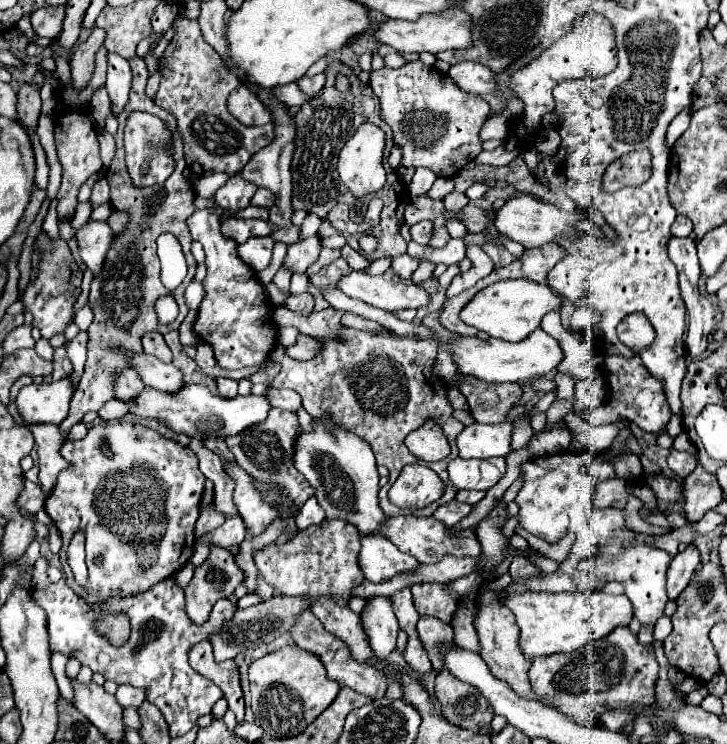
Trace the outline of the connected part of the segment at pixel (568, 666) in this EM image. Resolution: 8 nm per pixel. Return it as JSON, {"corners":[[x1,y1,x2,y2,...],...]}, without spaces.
{"corners":[[628,627,614,629,608,637,588,643,574,653,556,653,534,657,528,679,538,701,560,709,578,725,594,727,610,703,620,701,652,701,658,663,654,653,638,643]]}

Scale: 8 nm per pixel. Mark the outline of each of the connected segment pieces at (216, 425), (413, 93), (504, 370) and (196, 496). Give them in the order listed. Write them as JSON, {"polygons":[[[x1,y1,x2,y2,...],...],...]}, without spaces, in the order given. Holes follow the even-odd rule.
{"polygons":[[[186,383,182,391,174,395,146,387,146,391,138,397,138,401,130,403,130,411,142,417,164,419,168,421,170,429,176,433,186,433,190,437,200,437,200,439,210,439,210,437,218,439,218,437,238,435,244,429,258,425,260,421,266,421,270,411,270,401,266,395,246,395,246,397,238,395,234,399,224,399,220,395,212,395,204,385]],[[420,59,406,63,398,69,380,69,370,73,370,87,380,99,380,117,392,127,394,143,402,147,402,165,404,167,428,167,438,177,456,175,468,161,472,161,480,151,482,143,478,131,490,113,490,105,472,93,462,91,446,73,436,67,424,65]],[[536,329,518,343,506,343,492,337,486,341,478,337,460,337,452,341,450,351,454,353,458,371,462,375,474,375,488,383,520,383,526,379,546,377,564,361,564,351,560,349,558,341,542,329]],[[116,421,116,423,106,423,106,425,96,425,96,427,90,427,88,429,88,435,82,439,82,441,66,441,62,445,62,457,66,461,70,461,70,469,64,469,58,479,56,479,56,485,52,489,52,493,46,497,46,503,44,503,44,509,46,513,50,515,52,523,58,527,60,535,62,535,62,549,60,549,60,561,62,561,62,567,64,567,64,573,66,573,66,583,70,589,74,589,82,599,86,599,88,603,102,603,110,597,126,597,126,595,136,595,136,593,144,593,148,591,150,587,154,587,158,581,162,579,168,579,172,577,176,571,180,571,188,559,192,557,194,553,194,523,198,519,198,505,200,505,200,499,202,499,202,493,204,493,204,473,198,469,198,457,194,455,194,451,190,451,188,447,182,447,180,443,168,439,168,437,162,437,158,431,154,429,148,429,140,423,126,423,126,421],[102,437,108,439,110,447,112,447,112,453,114,457,106,457,103,453,100,453,100,441],[82,531,84,533,84,539,86,539,86,565,88,565,88,585,86,587,80,587,68,567,68,559,66,559,66,549,68,549,68,543,70,539]]]}

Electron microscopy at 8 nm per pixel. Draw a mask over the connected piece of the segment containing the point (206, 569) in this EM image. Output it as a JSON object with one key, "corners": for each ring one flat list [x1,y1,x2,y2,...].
{"corners":[[212,545,208,559,194,569,194,577,190,579,190,583,184,589,186,591,186,613,188,613,188,617,192,621,196,621,196,623,204,623,204,619,208,619,208,615,212,611,212,605,220,597,232,595,234,589,242,584,243,579,243,572,238,569,234,555,228,549,224,549,224,547]]}

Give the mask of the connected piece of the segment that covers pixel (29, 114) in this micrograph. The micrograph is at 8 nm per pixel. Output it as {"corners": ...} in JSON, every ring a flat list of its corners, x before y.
{"corners":[[26,81,20,85,18,91,18,121,28,127,36,127,40,115,40,89,34,81]]}

